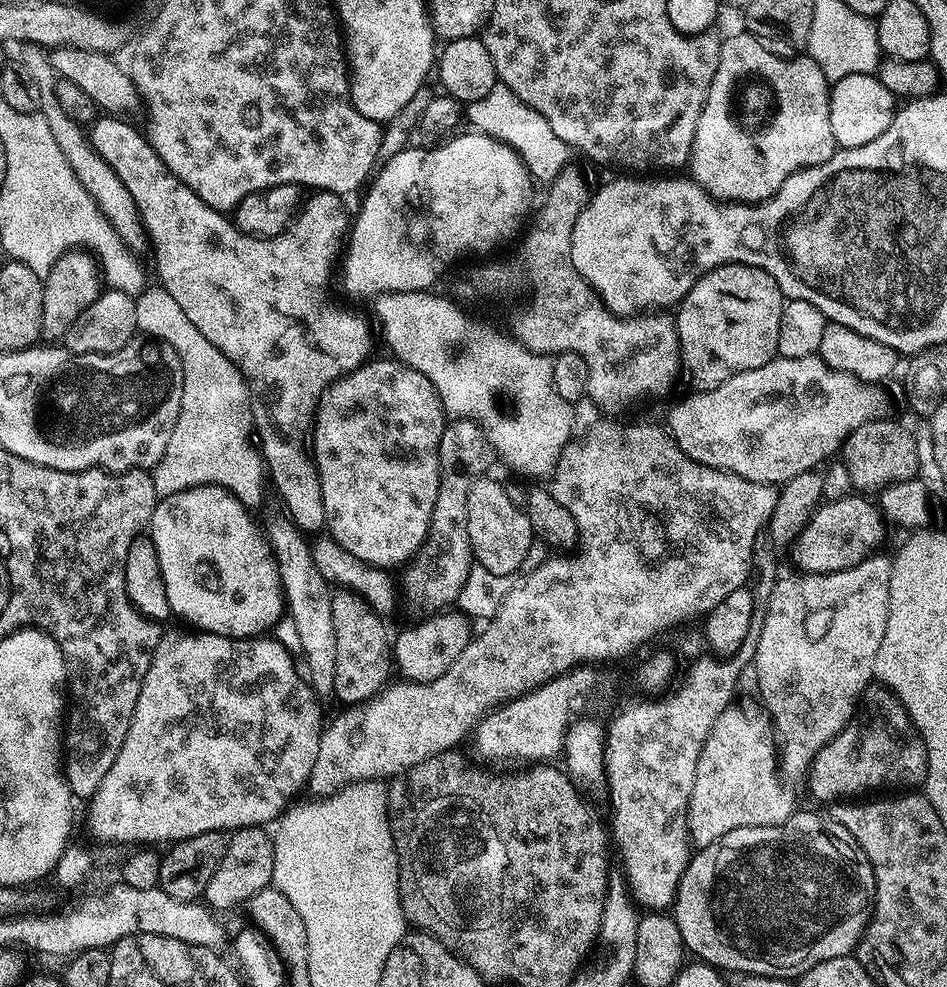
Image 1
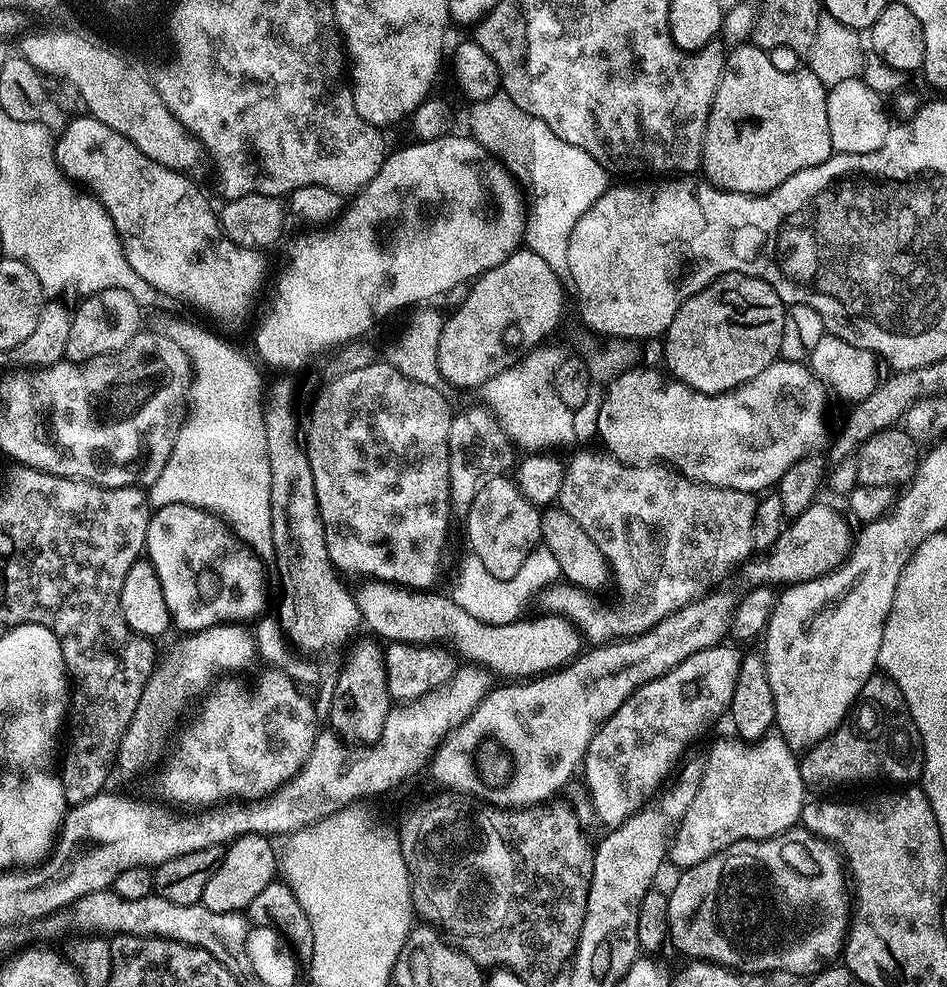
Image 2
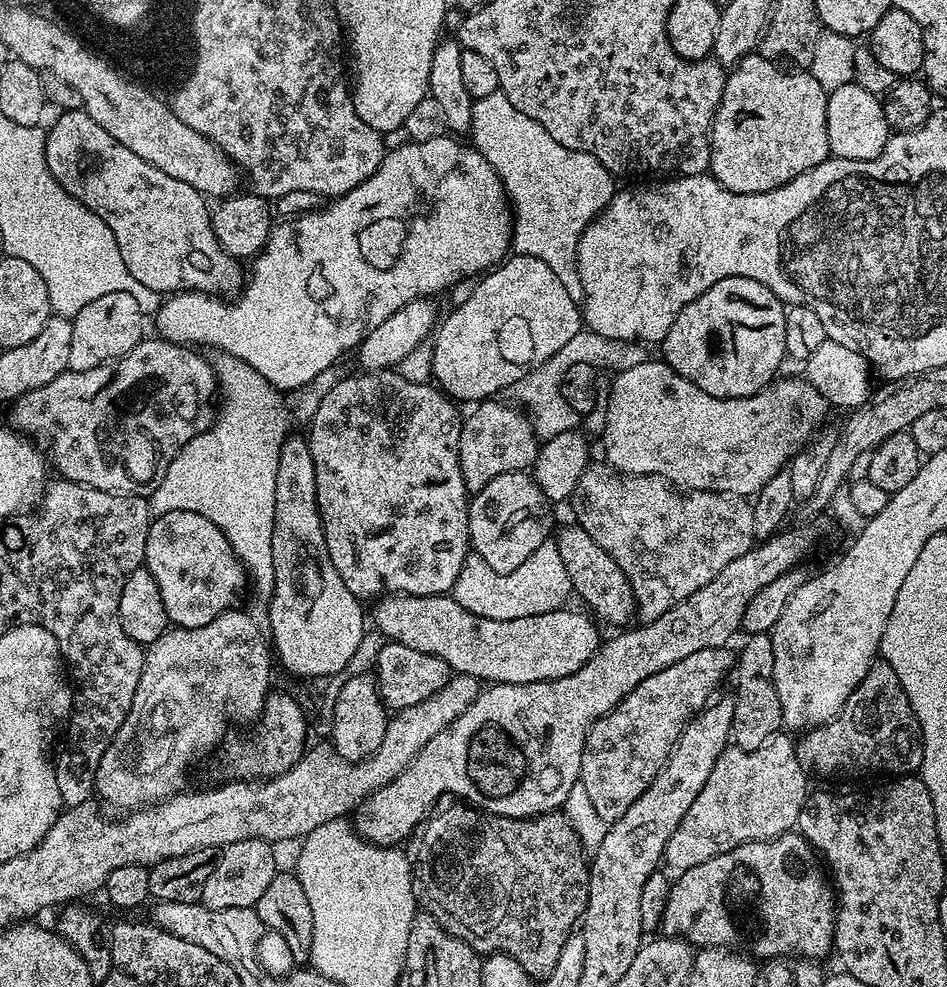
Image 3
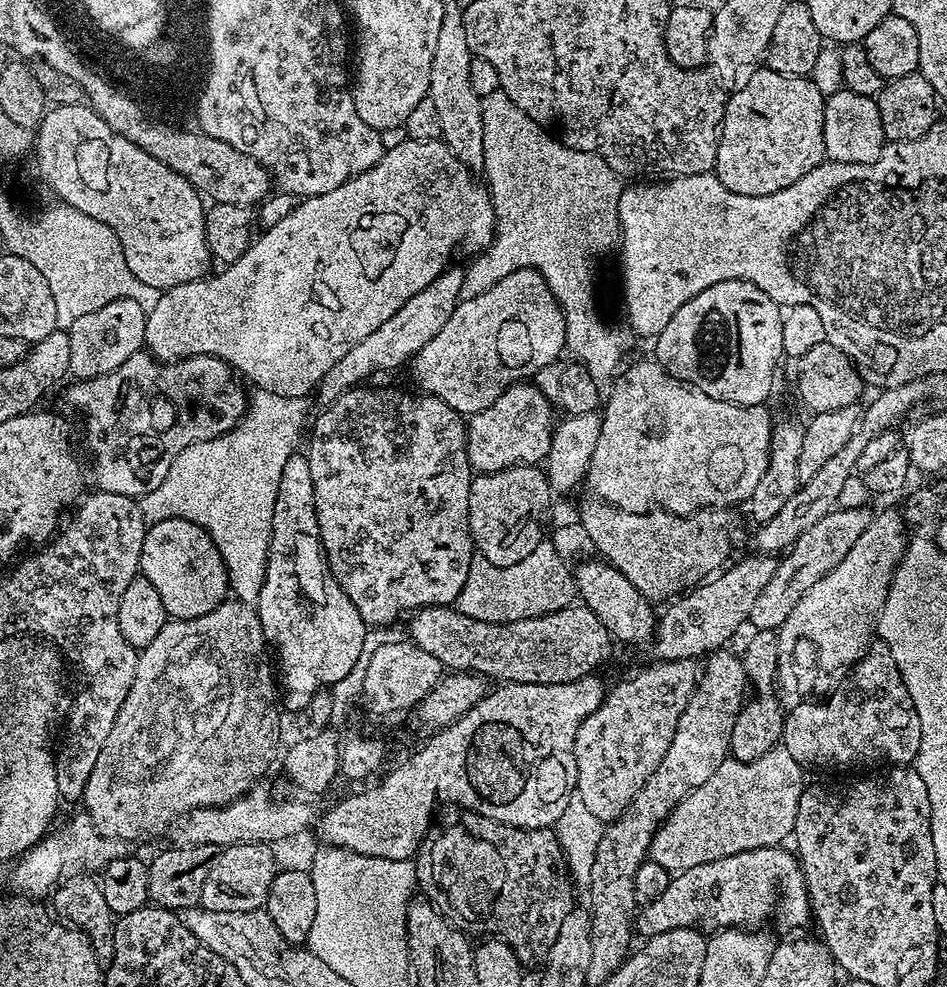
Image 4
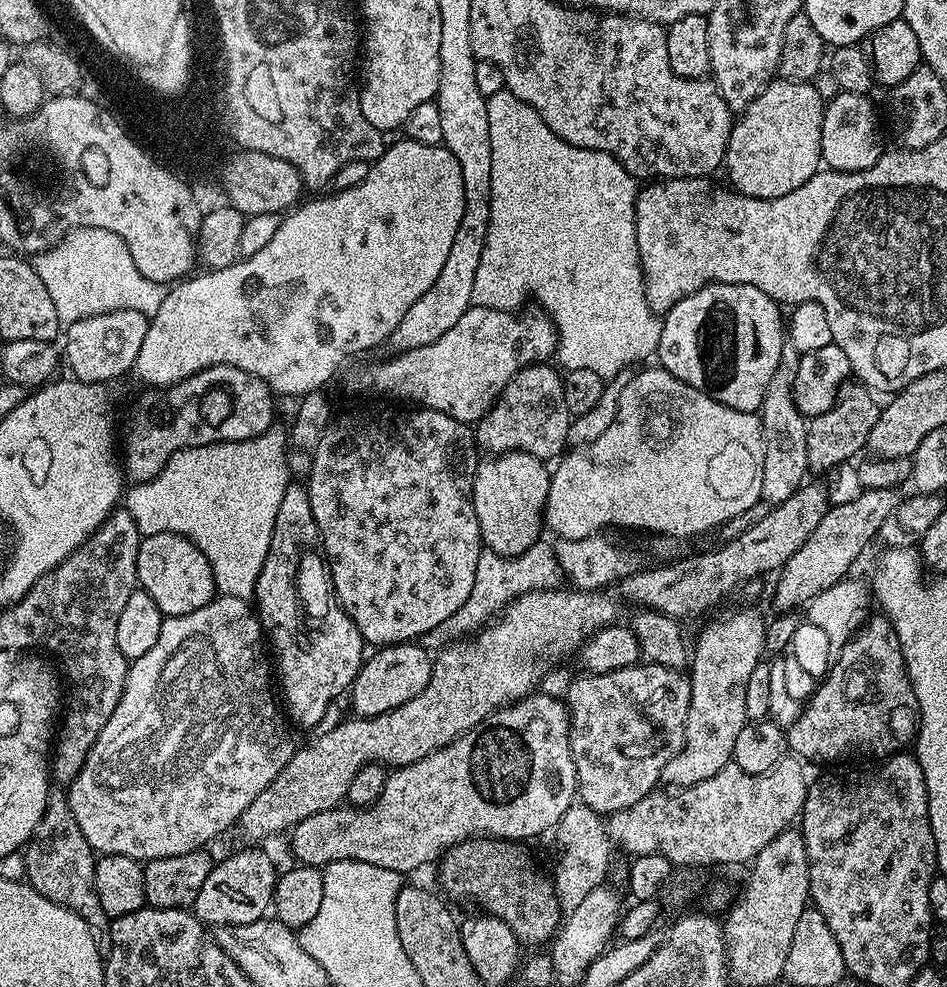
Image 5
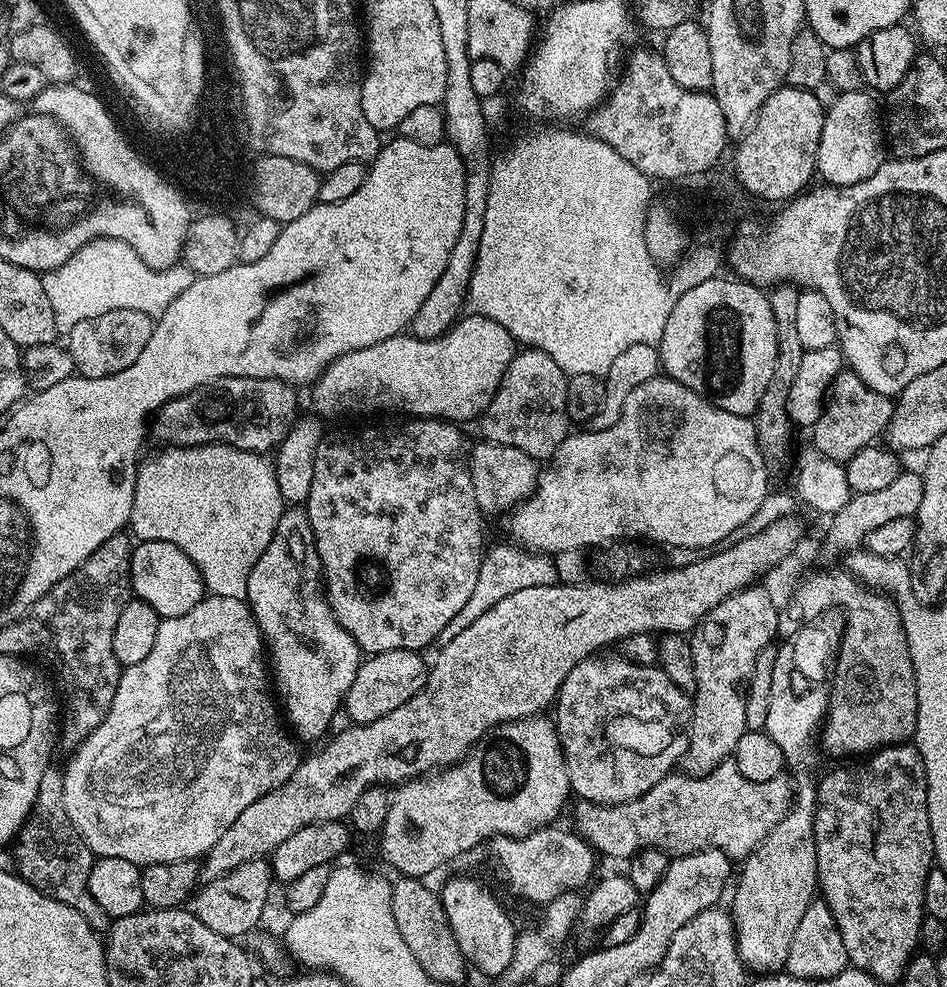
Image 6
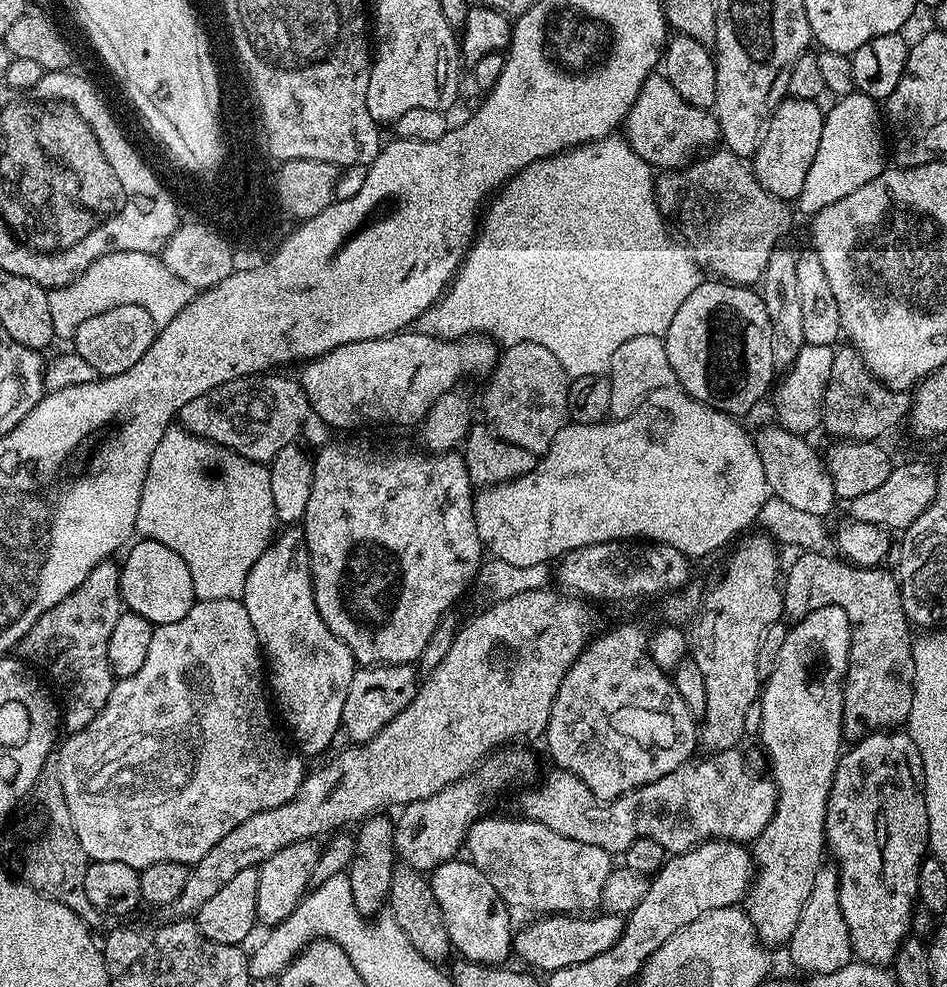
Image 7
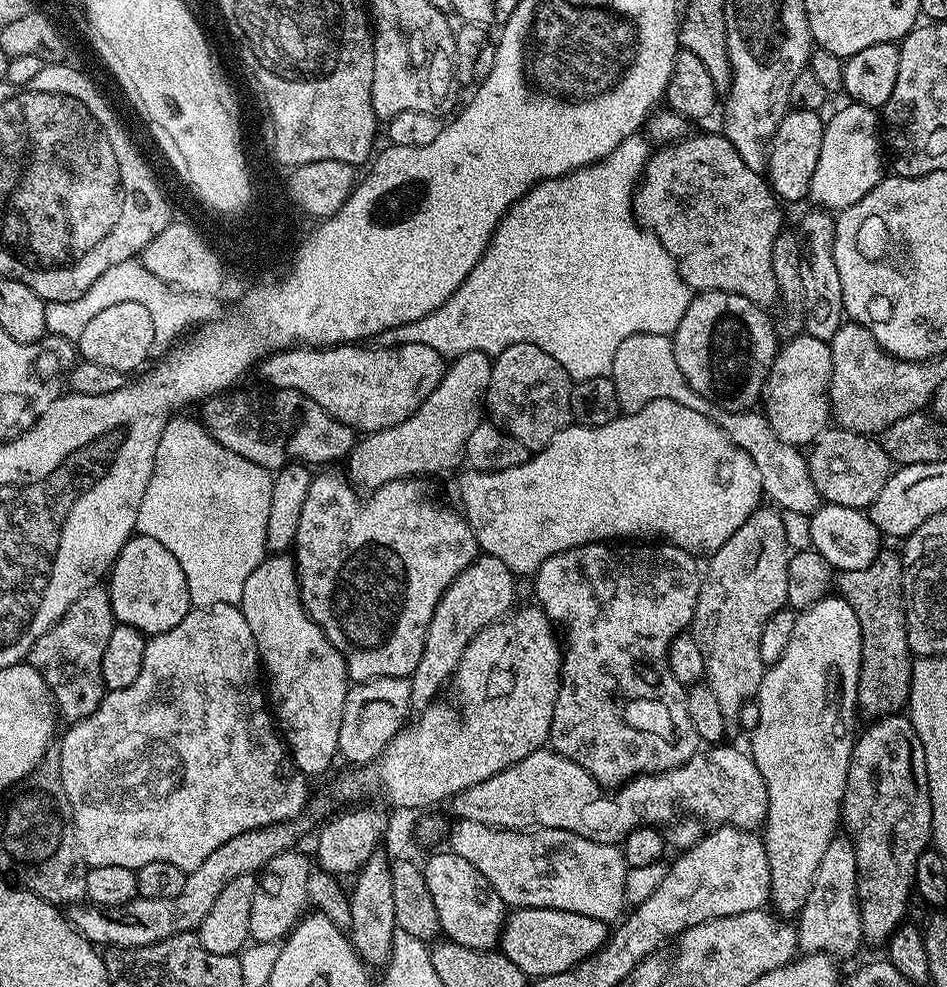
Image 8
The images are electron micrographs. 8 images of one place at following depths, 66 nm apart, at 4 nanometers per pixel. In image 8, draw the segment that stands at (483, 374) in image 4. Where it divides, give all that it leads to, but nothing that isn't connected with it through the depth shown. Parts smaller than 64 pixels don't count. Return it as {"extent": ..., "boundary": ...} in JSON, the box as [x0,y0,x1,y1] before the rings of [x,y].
{"extent":[258,343,445,434],"boundary":[[[363,343],[335,346],[297,346],[265,356],[258,373],[269,389],[289,388],[308,396],[327,416],[350,426],[357,433],[367,434],[398,426],[410,418],[434,394],[442,382],[445,357],[430,346],[397,344],[394,348],[364,348]]]}

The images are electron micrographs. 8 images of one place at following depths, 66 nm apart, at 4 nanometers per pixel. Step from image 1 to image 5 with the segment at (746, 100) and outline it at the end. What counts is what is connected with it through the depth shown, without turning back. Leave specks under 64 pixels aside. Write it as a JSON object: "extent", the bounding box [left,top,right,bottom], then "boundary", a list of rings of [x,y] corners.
{"extent":[723,79,826,200],"boundary":[[[773,79],[762,90],[762,94],[758,94],[758,98],[754,98],[754,102],[750,102],[750,106],[739,113],[738,119],[732,125],[728,153],[725,154],[723,162],[726,172],[728,168],[727,183],[741,196],[759,200],[782,198],[782,194],[798,190],[798,186],[802,186],[822,168],[820,151],[825,107],[826,101],[818,94],[815,83]]]}

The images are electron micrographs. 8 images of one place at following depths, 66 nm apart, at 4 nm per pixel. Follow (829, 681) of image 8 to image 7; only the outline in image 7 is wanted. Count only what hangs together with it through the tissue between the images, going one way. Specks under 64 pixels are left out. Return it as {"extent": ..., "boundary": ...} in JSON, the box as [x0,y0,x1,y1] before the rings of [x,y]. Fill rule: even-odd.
{"extent":[746,604,852,946],"boundary":[[[827,604],[822,609],[814,610],[800,621],[793,623],[788,629],[782,650],[779,651],[777,669],[763,681],[762,691],[758,701],[762,706],[762,724],[758,735],[758,740],[764,743],[764,752],[768,755],[768,760],[772,763],[772,773],[770,779],[776,786],[776,809],[762,834],[754,842],[754,879],[749,887],[746,897],[746,911],[750,922],[756,925],[756,933],[760,935],[760,943],[765,946],[772,944],[787,945],[788,940],[794,934],[794,926],[798,926],[798,917],[802,915],[802,906],[806,906],[806,897],[810,894],[810,889],[814,887],[814,874],[822,867],[823,856],[826,856],[826,841],[824,838],[824,823],[826,822],[826,806],[828,805],[828,795],[832,779],[836,773],[836,767],[842,755],[840,740],[844,736],[844,682],[848,674],[848,659],[852,653],[852,623],[850,618],[846,618],[846,610],[837,604]],[[820,652],[820,673],[811,676],[808,673],[807,664],[811,662],[812,655]]]}

